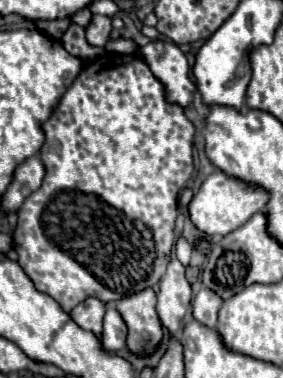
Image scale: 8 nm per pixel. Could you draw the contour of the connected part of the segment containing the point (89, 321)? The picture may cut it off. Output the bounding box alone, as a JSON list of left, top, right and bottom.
[72,298,106,334]

